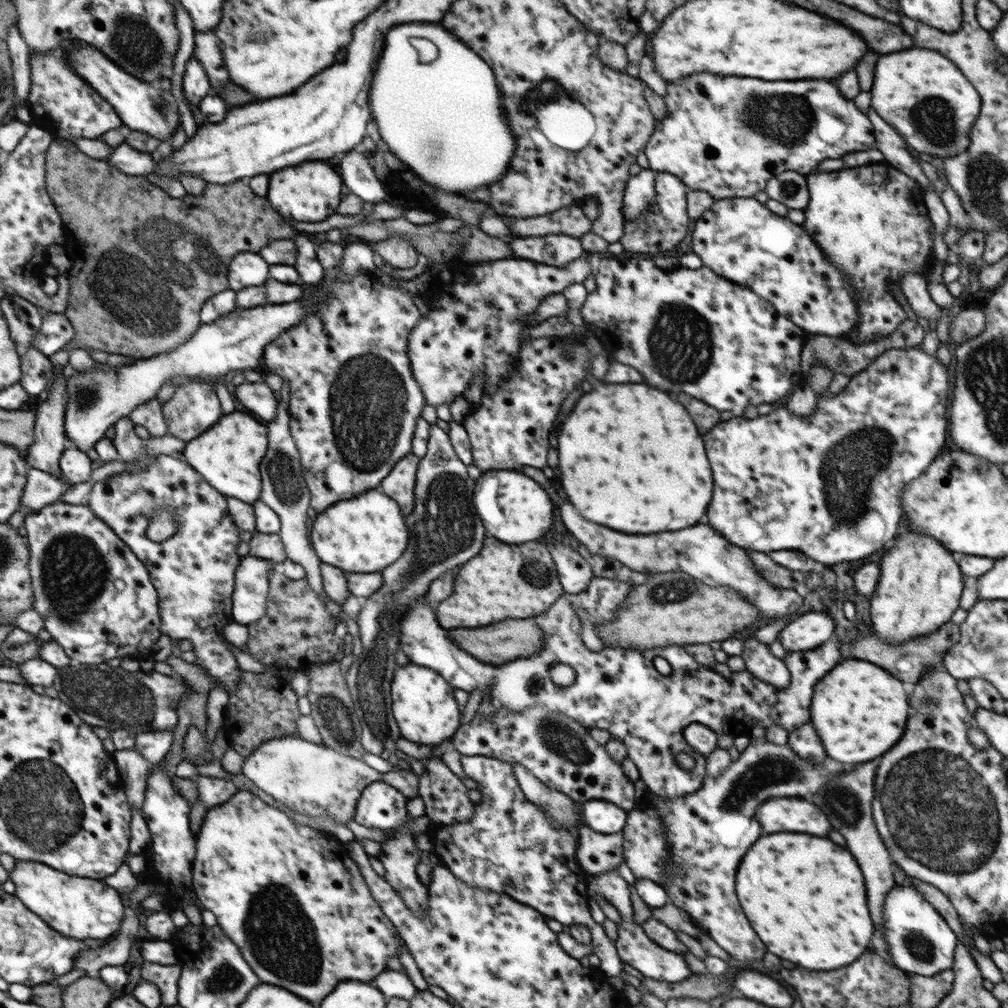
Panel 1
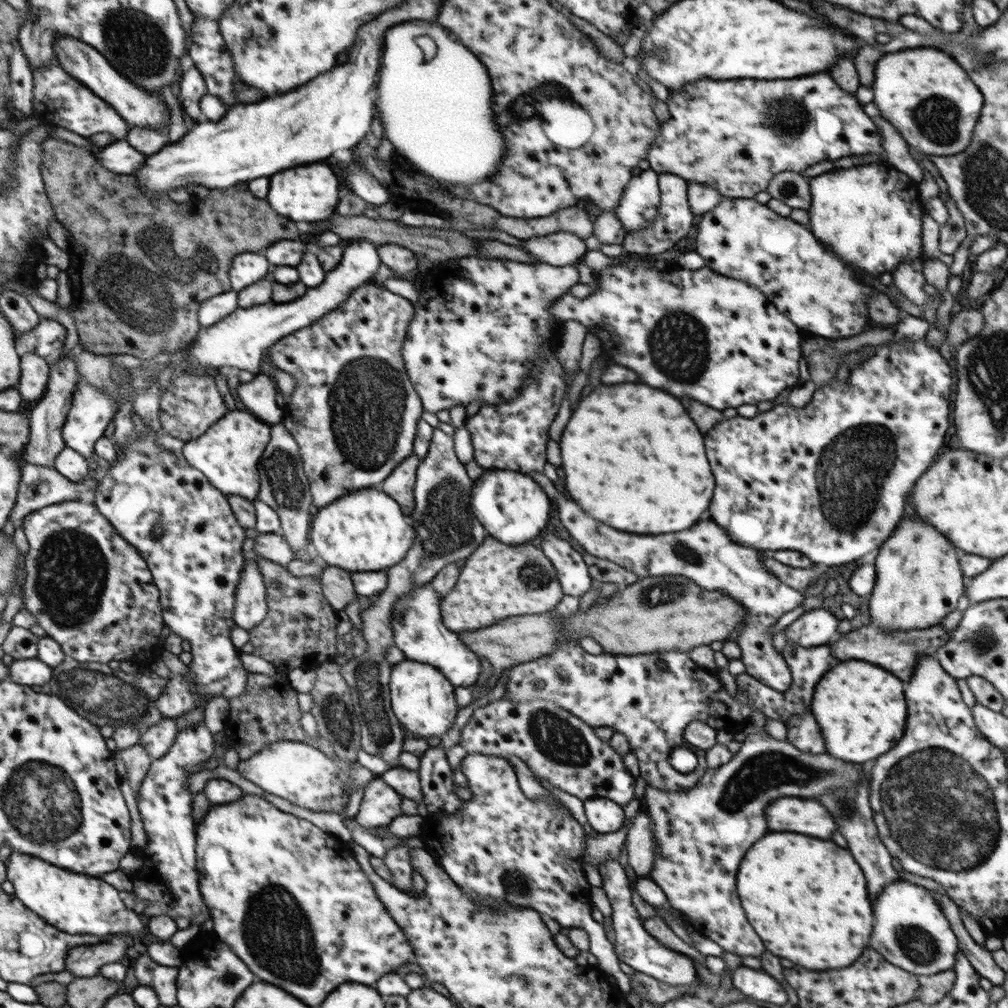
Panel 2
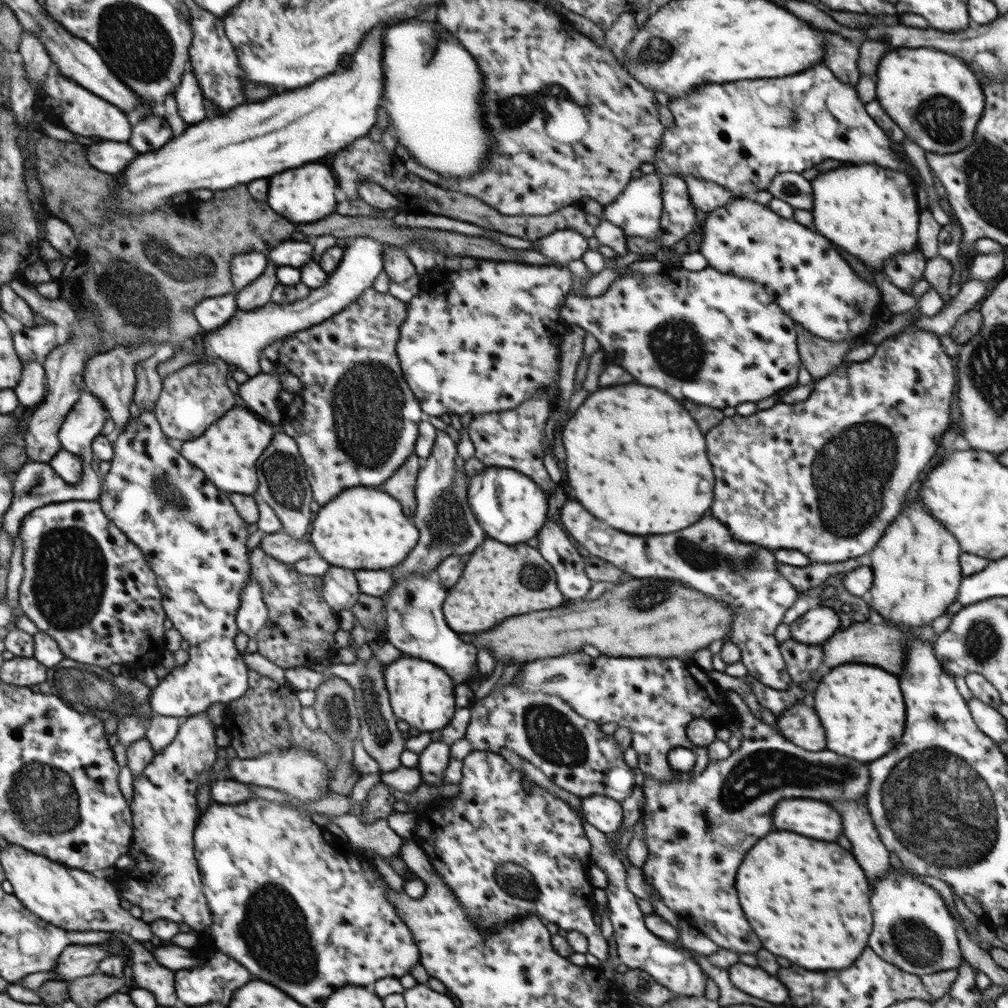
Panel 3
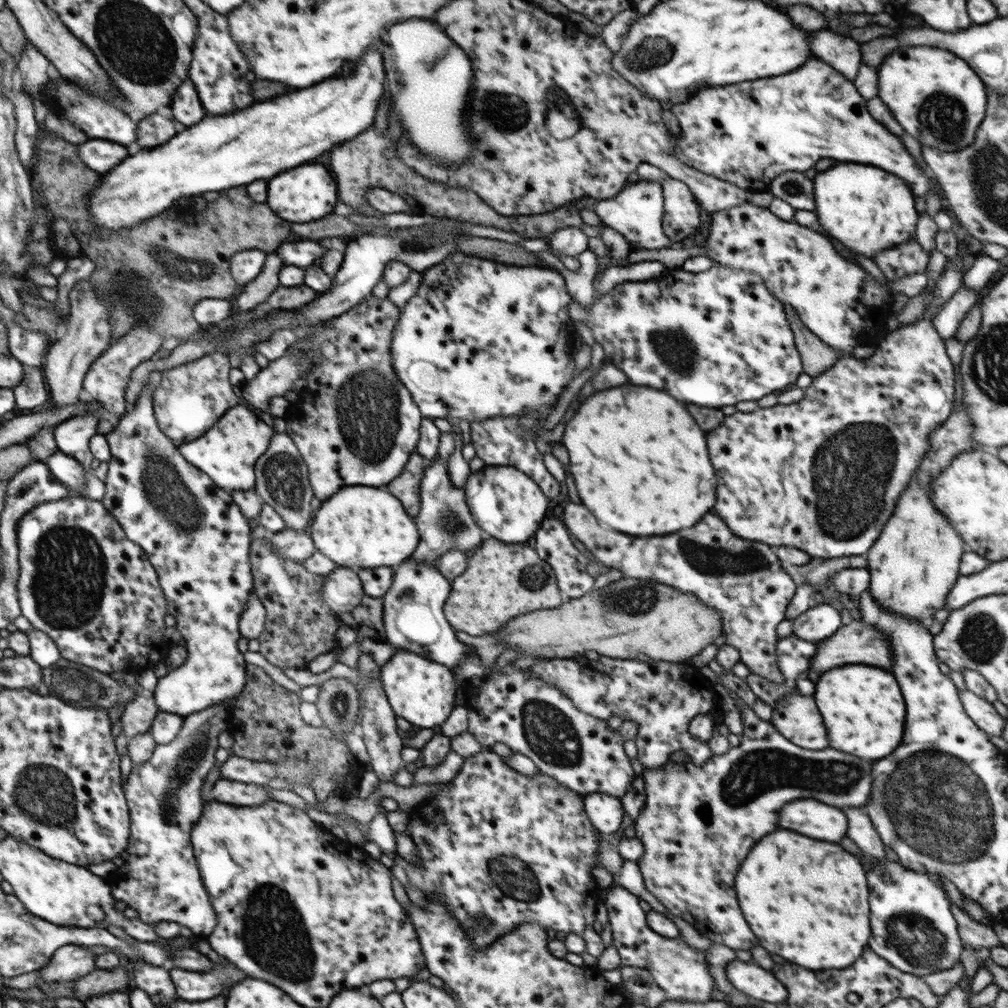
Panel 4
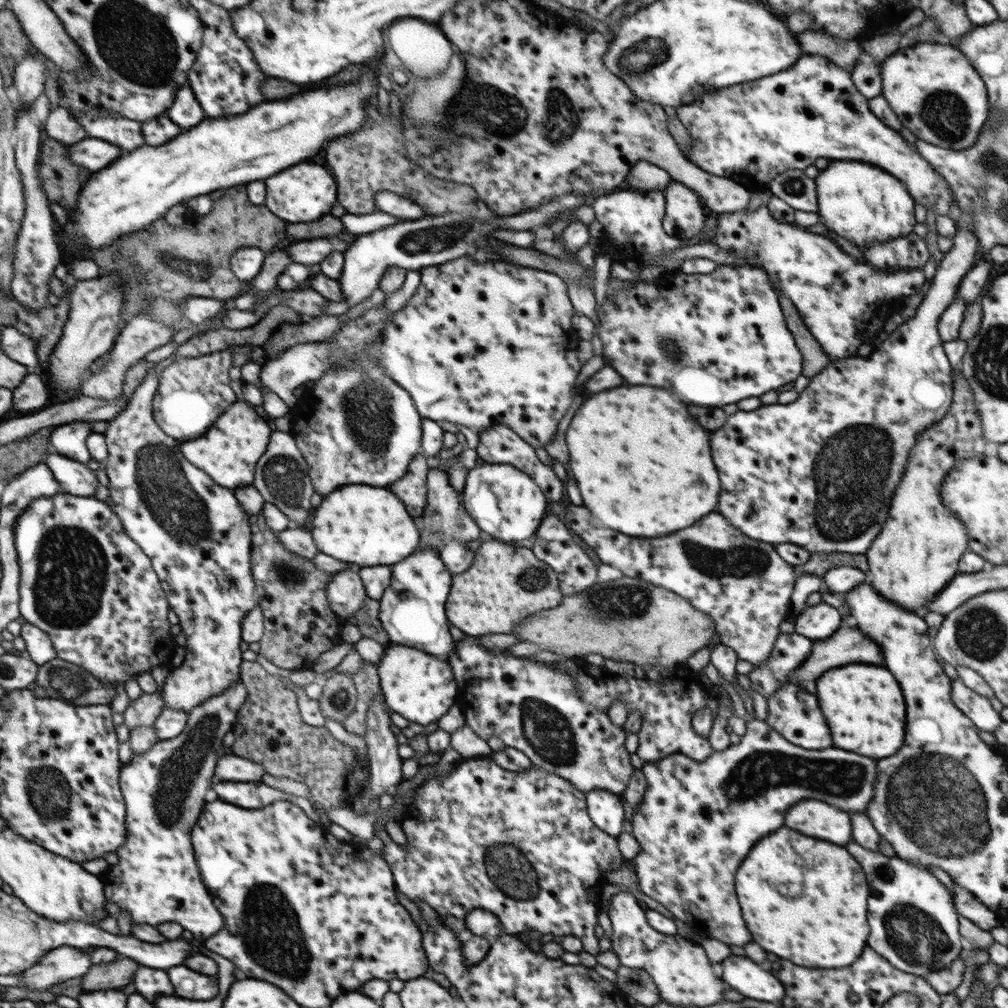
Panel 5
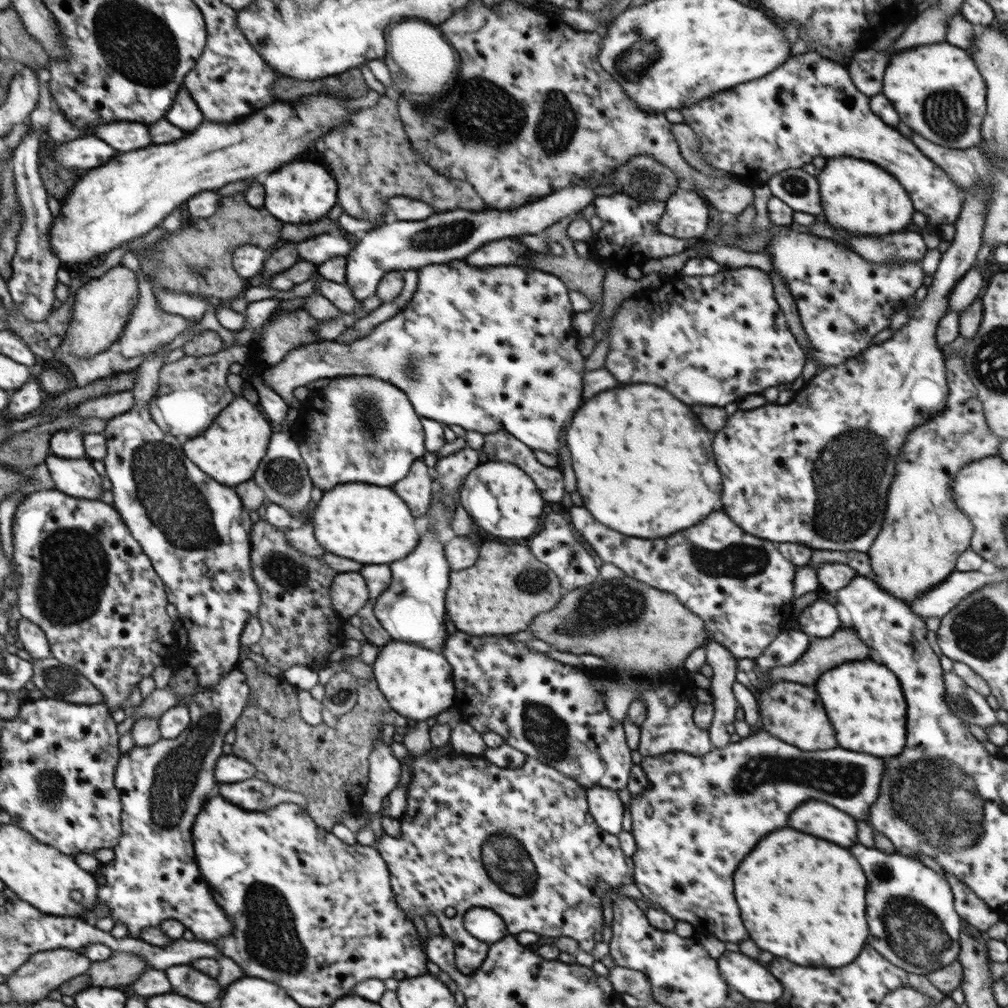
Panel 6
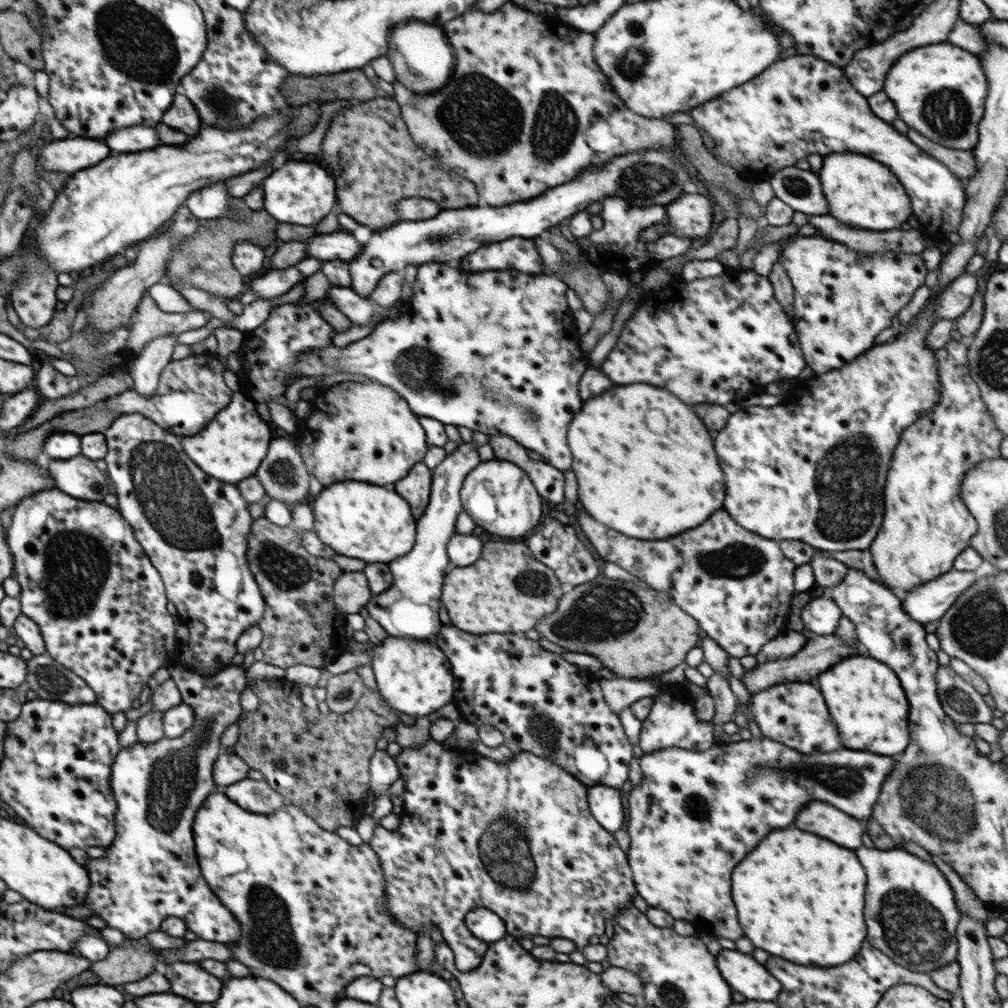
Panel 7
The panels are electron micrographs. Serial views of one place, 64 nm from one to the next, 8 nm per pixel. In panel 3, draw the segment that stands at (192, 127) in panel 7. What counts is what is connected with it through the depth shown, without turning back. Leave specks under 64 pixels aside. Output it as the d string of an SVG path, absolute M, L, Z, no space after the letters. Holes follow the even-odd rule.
M192 68L184 72L183 83L172 93L177 102L178 112L186 124L193 125L208 117L205 96Z

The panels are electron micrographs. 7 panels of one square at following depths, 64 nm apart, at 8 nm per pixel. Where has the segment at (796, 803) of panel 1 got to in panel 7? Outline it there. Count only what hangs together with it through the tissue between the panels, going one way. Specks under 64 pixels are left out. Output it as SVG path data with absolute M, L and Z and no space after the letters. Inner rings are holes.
M812 802L802 808L794 820L794 826L826 840L832 840L844 848L858 848L862 846L862 822L840 812L830 804Z

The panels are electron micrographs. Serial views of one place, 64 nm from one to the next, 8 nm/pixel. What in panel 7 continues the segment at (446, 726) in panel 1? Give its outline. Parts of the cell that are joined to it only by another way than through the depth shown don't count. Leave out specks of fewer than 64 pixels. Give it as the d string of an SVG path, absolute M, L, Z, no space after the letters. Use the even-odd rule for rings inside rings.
M388 636L371 650L374 685L394 711L416 718L429 716L452 702L456 678L448 657L434 641Z

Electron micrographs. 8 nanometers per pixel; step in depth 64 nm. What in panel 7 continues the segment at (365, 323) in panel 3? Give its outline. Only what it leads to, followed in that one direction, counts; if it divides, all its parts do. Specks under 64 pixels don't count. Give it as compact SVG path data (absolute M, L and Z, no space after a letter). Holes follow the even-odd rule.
M373 379L364 382L342 381L317 394L312 402L313 410L307 419L299 420L292 438L299 442L299 453L307 471L318 478L322 487L356 480L368 484L380 484L393 488L409 470L423 460L427 451L424 427L409 404L393 388Z

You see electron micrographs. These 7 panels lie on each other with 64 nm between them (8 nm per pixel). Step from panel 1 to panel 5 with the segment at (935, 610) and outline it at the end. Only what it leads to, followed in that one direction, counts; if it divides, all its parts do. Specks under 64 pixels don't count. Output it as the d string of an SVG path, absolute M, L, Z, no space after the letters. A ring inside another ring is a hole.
M953 369L953 401L948 409L948 412L944 415L942 420L937 421L936 424L933 424L932 427L927 428L924 432L921 432L917 436L917 443L914 445L914 448L910 451L909 461L907 464L907 469L905 470L904 476L902 477L902 481L900 481L900 485L898 485L898 490L896 490L896 494L894 494L894 498L892 498L892 508L890 508L890 514L888 514L888 520L884 522L884 526L882 526L882 532L880 532L880 536L877 536L874 539L871 547L865 552L867 556L867 563L869 564L870 577L872 578L872 585L875 588L876 592L879 592L884 598L891 600L894 604L899 604L902 608L906 610L911 610L914 613L922 614L926 612L924 610L925 606L929 602L932 602L937 594L940 594L941 590L946 588L946 585L956 576L956 572L958 572L959 560L960 557L967 551L969 536L966 532L965 524L947 507L941 503L941 496L939 488L942 486L944 482L945 476L948 474L948 471L951 471L952 467L955 467L955 464L959 462L959 460L972 458L976 455L984 455L986 454L984 451L986 450L986 445L989 442L983 437L983 428L982 422L980 420L979 414L977 413L977 408L974 402L974 395L970 390L968 381L961 374L960 369Z

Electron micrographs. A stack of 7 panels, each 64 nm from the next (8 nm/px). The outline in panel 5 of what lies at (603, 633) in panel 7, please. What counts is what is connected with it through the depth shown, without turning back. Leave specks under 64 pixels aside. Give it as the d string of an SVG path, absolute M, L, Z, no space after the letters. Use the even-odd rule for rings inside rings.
M622 577L620 579L610 580L603 583L594 583L590 588L583 590L582 593L572 594L570 596L564 596L562 602L556 607L548 610L536 612L536 616L530 616L528 620L524 620L524 624L518 624L514 628L515 634L524 642L534 642L538 644L541 650L548 650L548 652L554 652L559 654L563 658L568 659L582 659L588 654L600 654L604 659L612 659L620 661L621 663L634 663L636 666L660 666L662 668L674 667L685 664L687 658L690 658L692 654L698 652L704 646L710 644L710 640L714 638L715 624L713 620L697 608L692 606L689 600L686 600L683 596L677 595L675 592L669 591L667 588L656 586L655 584L649 583L648 581L638 579L634 577Z

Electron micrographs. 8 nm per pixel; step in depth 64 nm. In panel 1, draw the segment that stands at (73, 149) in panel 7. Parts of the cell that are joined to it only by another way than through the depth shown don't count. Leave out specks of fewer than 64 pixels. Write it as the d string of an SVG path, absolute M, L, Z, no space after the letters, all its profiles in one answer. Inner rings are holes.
M125 142L113 148L107 161L129 175L144 177L157 169L155 167L157 166L156 155L134 150L134 148L128 146Z

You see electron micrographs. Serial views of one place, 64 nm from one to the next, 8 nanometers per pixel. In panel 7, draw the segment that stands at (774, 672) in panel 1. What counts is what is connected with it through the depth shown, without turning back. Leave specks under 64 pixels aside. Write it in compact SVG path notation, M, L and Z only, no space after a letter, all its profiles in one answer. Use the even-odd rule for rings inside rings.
M578 509L576 516L582 532L587 535L592 546L596 548L596 552L600 554L606 563L614 562L614 564L618 564L620 568L624 568L624 570L632 574L632 576L636 576L636 578L640 578L642 582L646 582L653 589L668 594L684 612L687 612L693 619L699 622L700 628L706 632L708 638L715 640L729 655L734 656L734 658L756 656L769 640L776 638L788 629L788 612L790 612L792 597L796 594L794 571L796 570L797 564L794 564L788 557L783 555L779 541L764 538L755 532L750 532L748 529L742 528L725 510L714 512L704 524L700 524L700 528L692 528L692 530L688 530L688 532L682 532L682 538L680 538L680 536L674 536L674 538L668 538L668 540L650 540L650 542L648 542L648 540L632 540L632 538L628 538L628 536L624 536L624 534L618 534L618 532L614 534L610 528L606 528L605 524L596 522L592 516L586 514L585 510Z

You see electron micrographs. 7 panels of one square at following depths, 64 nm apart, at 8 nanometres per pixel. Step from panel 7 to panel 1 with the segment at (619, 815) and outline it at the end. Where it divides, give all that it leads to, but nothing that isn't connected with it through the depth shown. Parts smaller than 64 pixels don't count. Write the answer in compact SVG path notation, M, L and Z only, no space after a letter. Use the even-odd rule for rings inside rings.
M588 800L583 803L585 824L601 837L620 833L627 820L627 811L607 800Z

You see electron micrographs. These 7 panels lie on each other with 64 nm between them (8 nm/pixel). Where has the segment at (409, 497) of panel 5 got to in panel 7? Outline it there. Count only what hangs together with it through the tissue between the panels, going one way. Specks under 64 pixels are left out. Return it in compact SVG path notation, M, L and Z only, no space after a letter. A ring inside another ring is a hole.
M420 461L393 487L393 490L399 493L410 505L416 520L424 514L428 501L431 498L431 485L433 481L431 473L431 470L426 467L423 461Z

